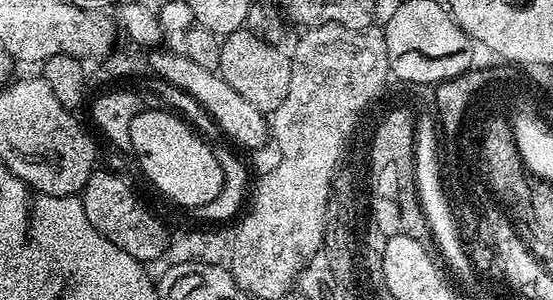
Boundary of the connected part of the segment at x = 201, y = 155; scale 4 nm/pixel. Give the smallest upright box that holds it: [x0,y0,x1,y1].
[129,107,224,211]

